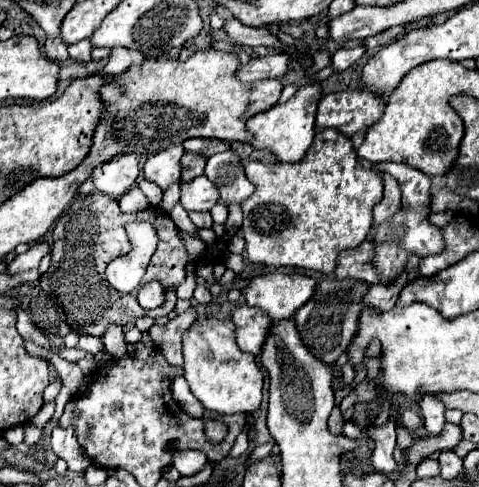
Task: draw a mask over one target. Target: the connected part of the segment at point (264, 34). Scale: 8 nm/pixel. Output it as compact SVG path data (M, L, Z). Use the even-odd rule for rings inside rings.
M237 18L225 20L223 26L229 42L241 46L241 48L257 48L257 46L283 46L277 36L273 36L267 28L249 28L241 24Z

